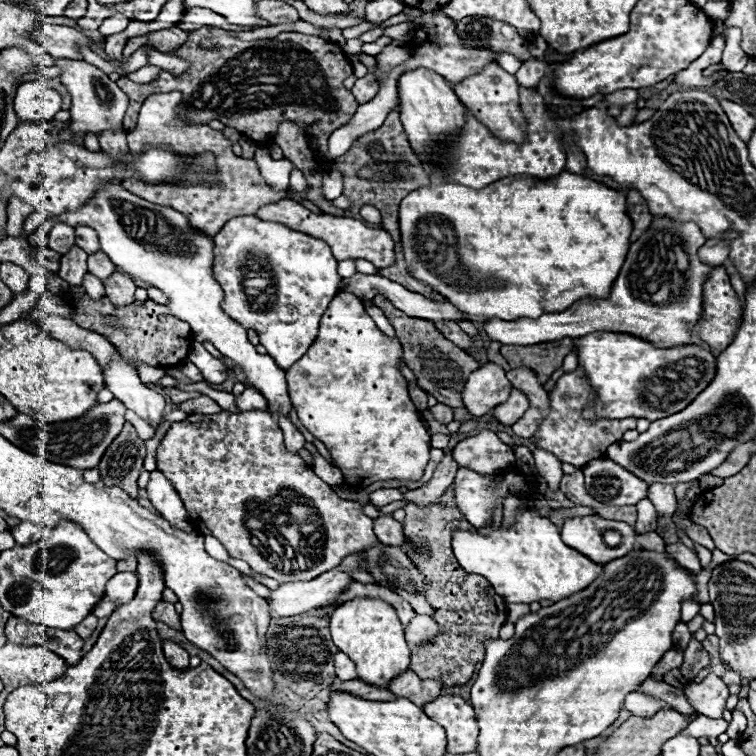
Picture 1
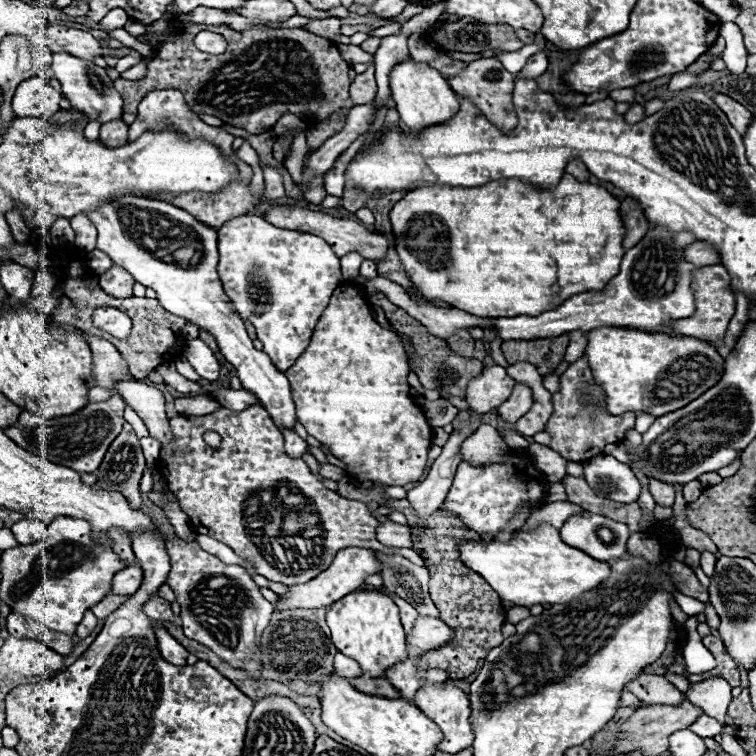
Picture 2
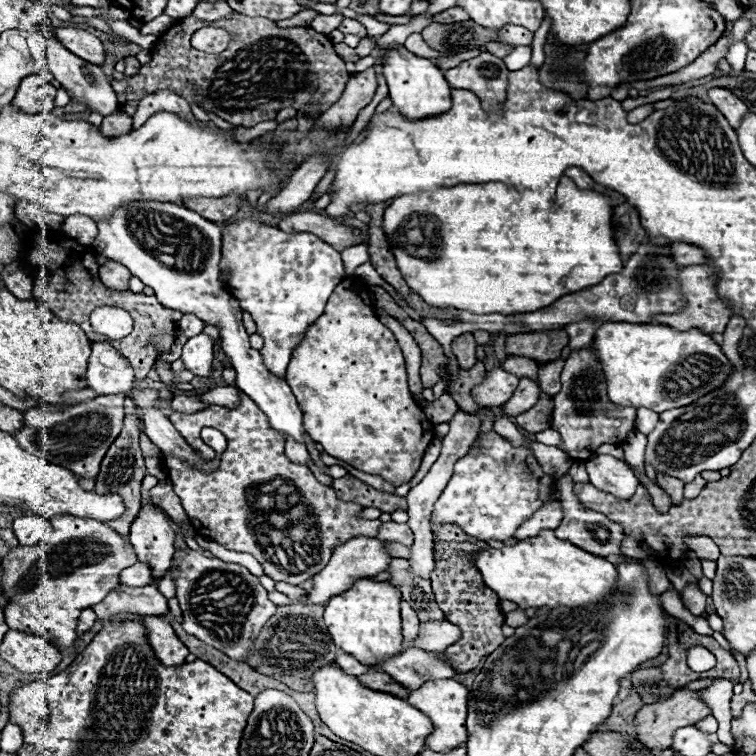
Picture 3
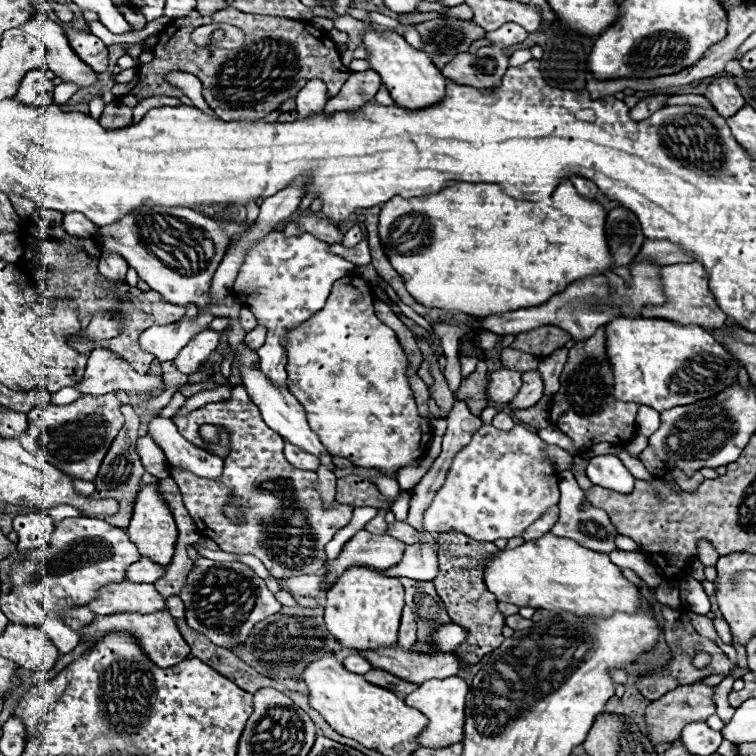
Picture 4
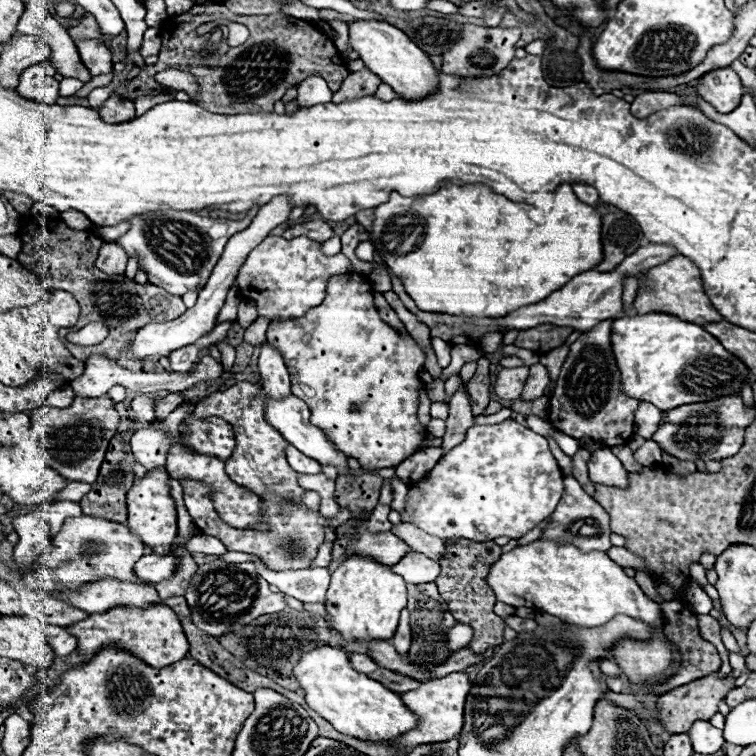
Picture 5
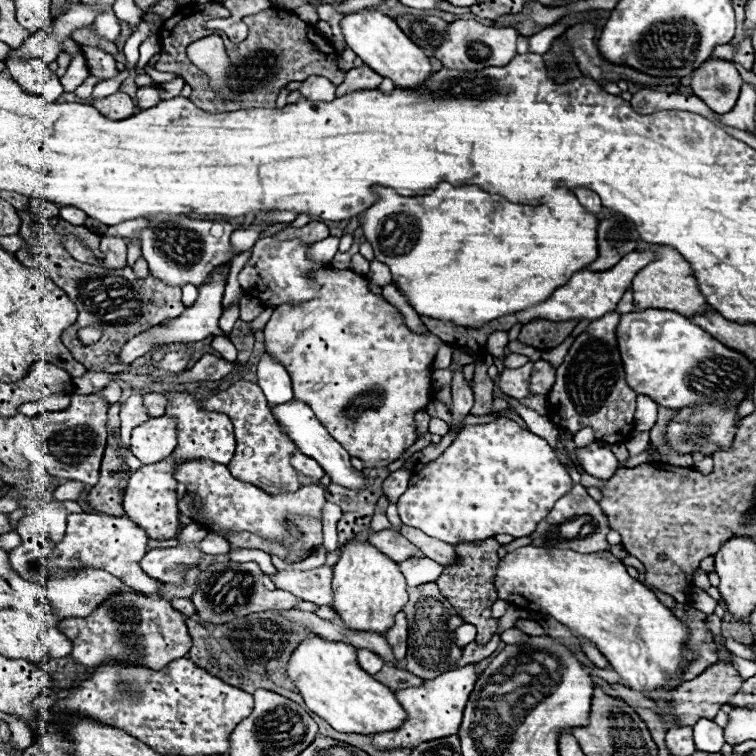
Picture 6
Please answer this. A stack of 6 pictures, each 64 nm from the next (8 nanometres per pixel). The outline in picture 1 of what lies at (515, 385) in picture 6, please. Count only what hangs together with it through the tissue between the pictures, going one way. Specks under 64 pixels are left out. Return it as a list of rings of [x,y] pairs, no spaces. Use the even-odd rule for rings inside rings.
[[[488,362],[472,372],[472,376],[466,380],[462,388],[462,400],[472,416],[484,416],[498,404],[506,402],[510,390],[512,384],[508,382],[506,372],[500,366]]]

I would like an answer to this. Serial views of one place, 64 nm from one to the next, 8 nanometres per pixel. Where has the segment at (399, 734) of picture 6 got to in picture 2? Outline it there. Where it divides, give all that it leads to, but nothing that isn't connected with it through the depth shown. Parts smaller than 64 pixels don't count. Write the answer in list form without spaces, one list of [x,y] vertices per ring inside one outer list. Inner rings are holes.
[[[444,682],[440,686],[426,686],[416,694],[414,704],[442,728],[444,740],[438,746],[440,752],[460,752],[472,748],[472,710],[470,700],[462,690],[458,690],[450,682]]]

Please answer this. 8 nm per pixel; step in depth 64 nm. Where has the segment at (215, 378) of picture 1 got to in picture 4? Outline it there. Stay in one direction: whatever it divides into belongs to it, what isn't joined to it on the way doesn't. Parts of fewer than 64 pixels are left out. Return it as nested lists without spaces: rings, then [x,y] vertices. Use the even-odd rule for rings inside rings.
[[[204,330],[200,332],[200,336],[192,338],[190,344],[186,344],[178,358],[174,360],[178,370],[180,372],[186,372],[186,374],[196,374],[204,368],[204,364],[208,362],[212,350],[218,346],[220,342],[220,334],[218,332],[212,332],[212,330]]]

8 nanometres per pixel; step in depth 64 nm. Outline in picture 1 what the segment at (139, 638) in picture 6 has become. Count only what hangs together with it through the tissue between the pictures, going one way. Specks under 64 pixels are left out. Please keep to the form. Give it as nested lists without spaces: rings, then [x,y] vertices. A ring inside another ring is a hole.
[[[164,642],[164,656],[166,656],[168,664],[174,668],[188,668],[190,666],[190,654],[174,642]]]

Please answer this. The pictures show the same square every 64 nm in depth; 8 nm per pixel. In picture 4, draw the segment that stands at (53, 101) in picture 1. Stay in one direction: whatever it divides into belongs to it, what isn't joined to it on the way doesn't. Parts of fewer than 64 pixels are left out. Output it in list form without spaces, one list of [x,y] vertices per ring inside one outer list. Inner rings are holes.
[[[48,68],[28,72],[22,78],[14,100],[20,100],[20,104],[36,104],[36,108],[44,108],[52,104],[52,98],[54,98],[52,80],[54,80],[54,74]]]

